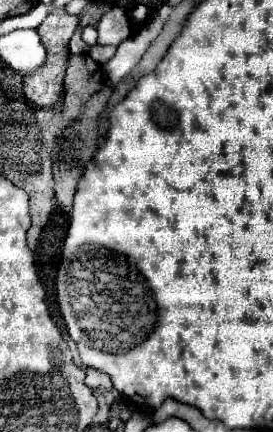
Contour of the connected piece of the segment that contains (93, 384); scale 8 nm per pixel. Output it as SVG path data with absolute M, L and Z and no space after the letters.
M91 368L87 370L85 383L93 389L104 388L111 391L114 388L108 375L100 373L99 371Z

